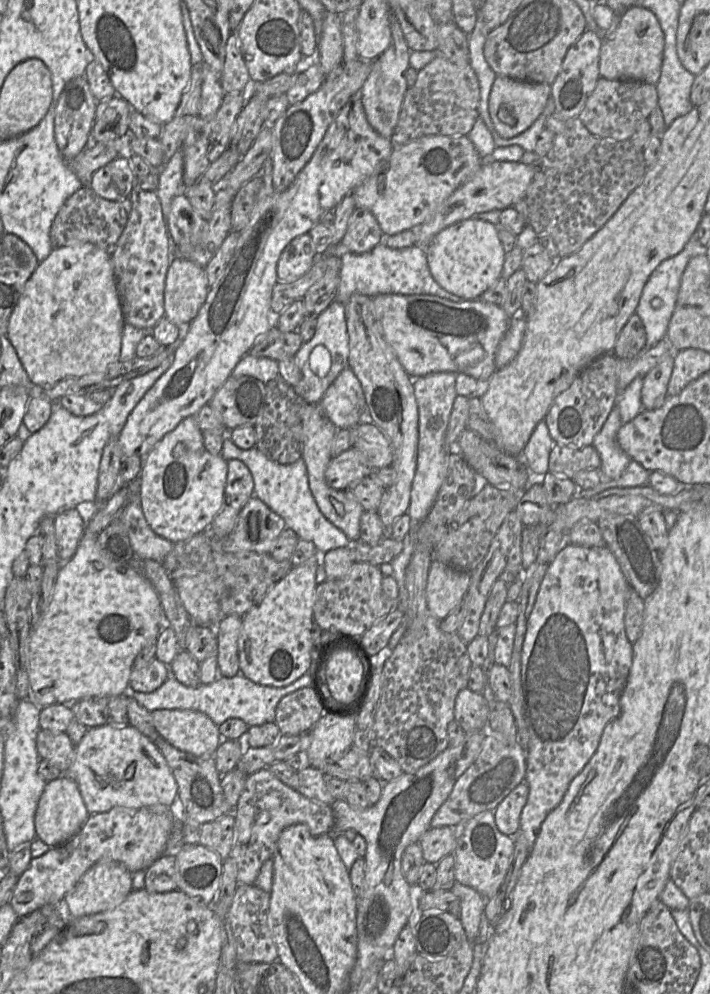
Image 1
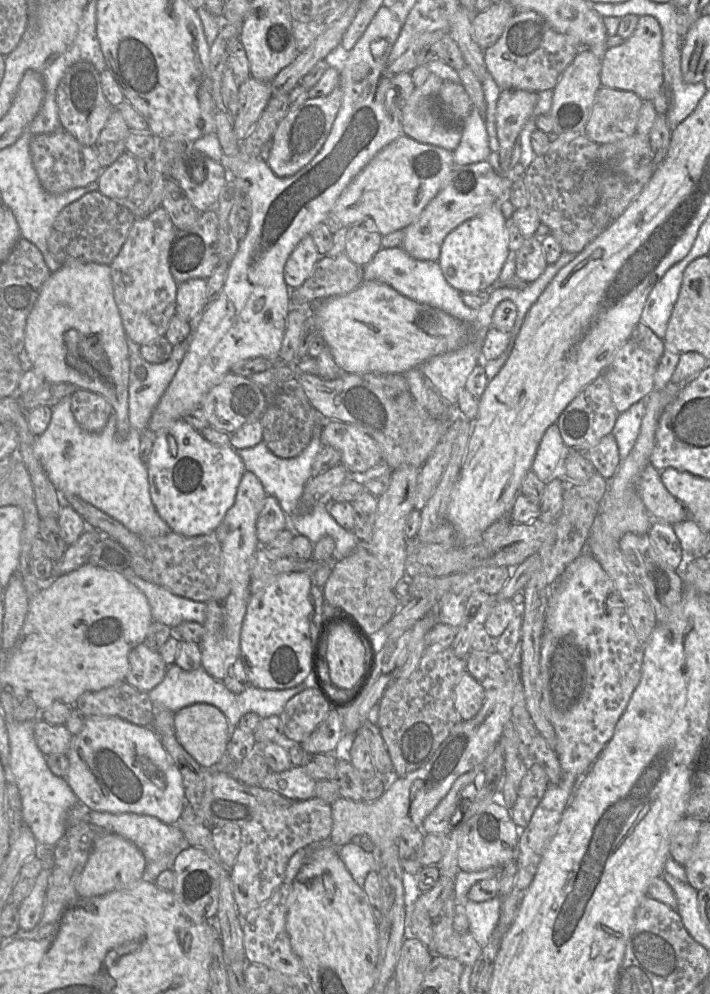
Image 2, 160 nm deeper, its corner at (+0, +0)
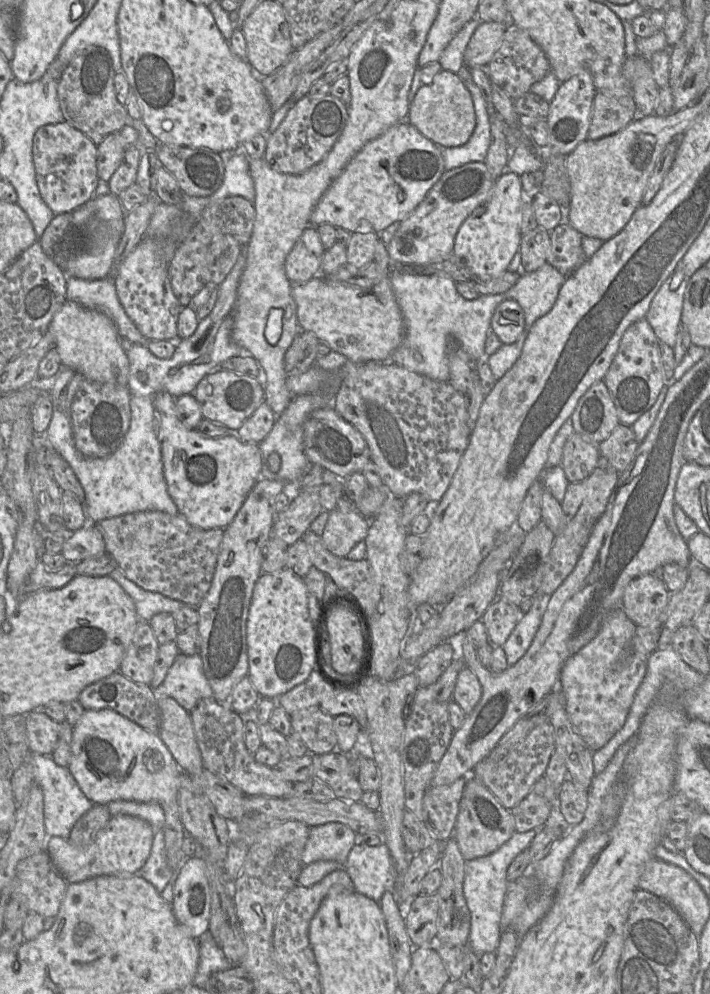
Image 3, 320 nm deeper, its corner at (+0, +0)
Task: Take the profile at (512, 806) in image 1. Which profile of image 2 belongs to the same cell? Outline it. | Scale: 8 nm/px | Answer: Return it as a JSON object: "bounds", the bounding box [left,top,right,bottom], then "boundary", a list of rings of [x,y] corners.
{"bounds":[510,764,550,838],"boundary":[[[528,764],[528,770],[521,781],[517,799],[510,808],[513,822],[520,827],[519,838],[521,833],[528,826],[549,784],[550,781],[547,773],[540,764]]]}

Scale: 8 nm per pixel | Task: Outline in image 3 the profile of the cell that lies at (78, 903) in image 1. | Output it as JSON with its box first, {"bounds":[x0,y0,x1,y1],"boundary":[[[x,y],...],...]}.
{"bounds":[46,814,155,884],"boundary":[[[118,814],[111,816],[87,848],[79,849],[67,838],[53,836],[47,838],[46,850],[53,865],[68,884],[103,875],[138,875],[150,855],[155,832],[148,822],[139,817]]]}

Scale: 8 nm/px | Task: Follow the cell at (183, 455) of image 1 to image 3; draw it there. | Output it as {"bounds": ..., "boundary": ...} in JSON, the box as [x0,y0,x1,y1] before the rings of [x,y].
{"bounds":[154,391,262,530],"boundary":[[[165,391],[154,396],[154,407],[161,418],[158,439],[167,491],[179,514],[192,526],[204,530],[225,529],[260,478],[262,459],[259,443],[244,442],[231,434],[210,438],[197,429],[186,427],[178,418],[175,400]]]}

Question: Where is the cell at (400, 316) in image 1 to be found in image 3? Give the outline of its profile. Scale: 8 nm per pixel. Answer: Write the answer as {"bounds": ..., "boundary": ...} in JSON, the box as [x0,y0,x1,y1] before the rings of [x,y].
{"bounds":[292,239,404,364],"boundary":[[[381,239],[376,243],[374,262],[381,280],[370,288],[335,283],[322,275],[292,287],[298,324],[302,330],[313,332],[320,342],[326,342],[332,351],[344,355],[354,364],[390,362],[391,354],[404,335],[404,320],[390,278],[390,256]]]}

